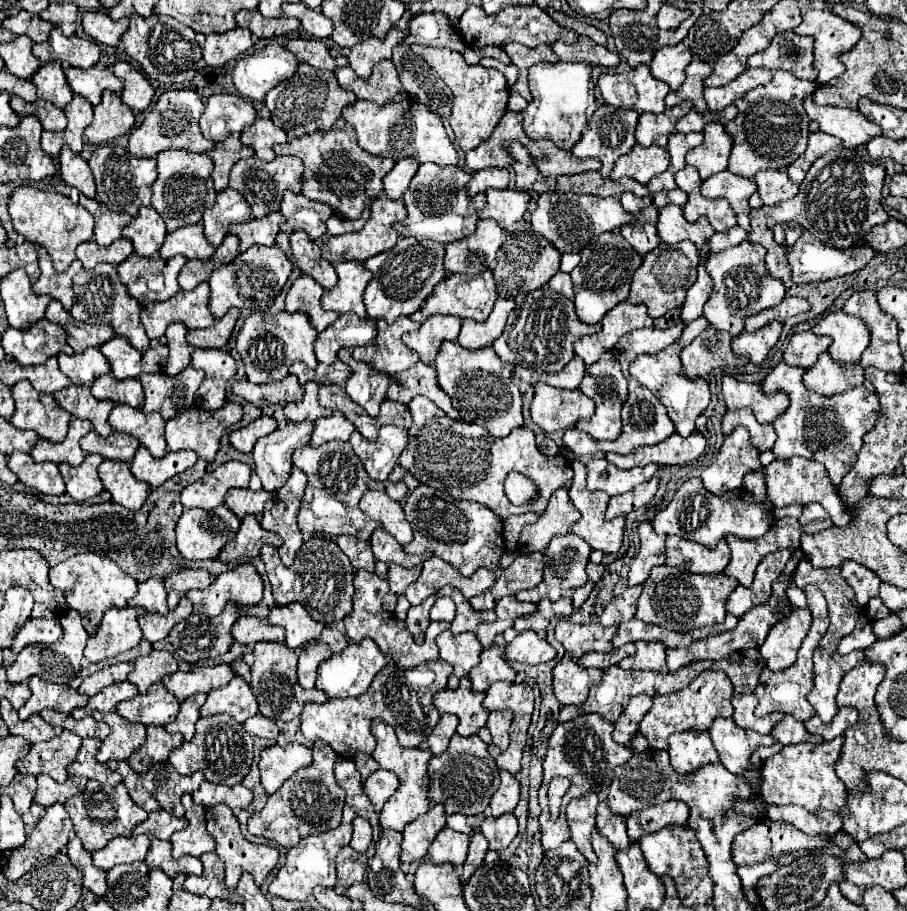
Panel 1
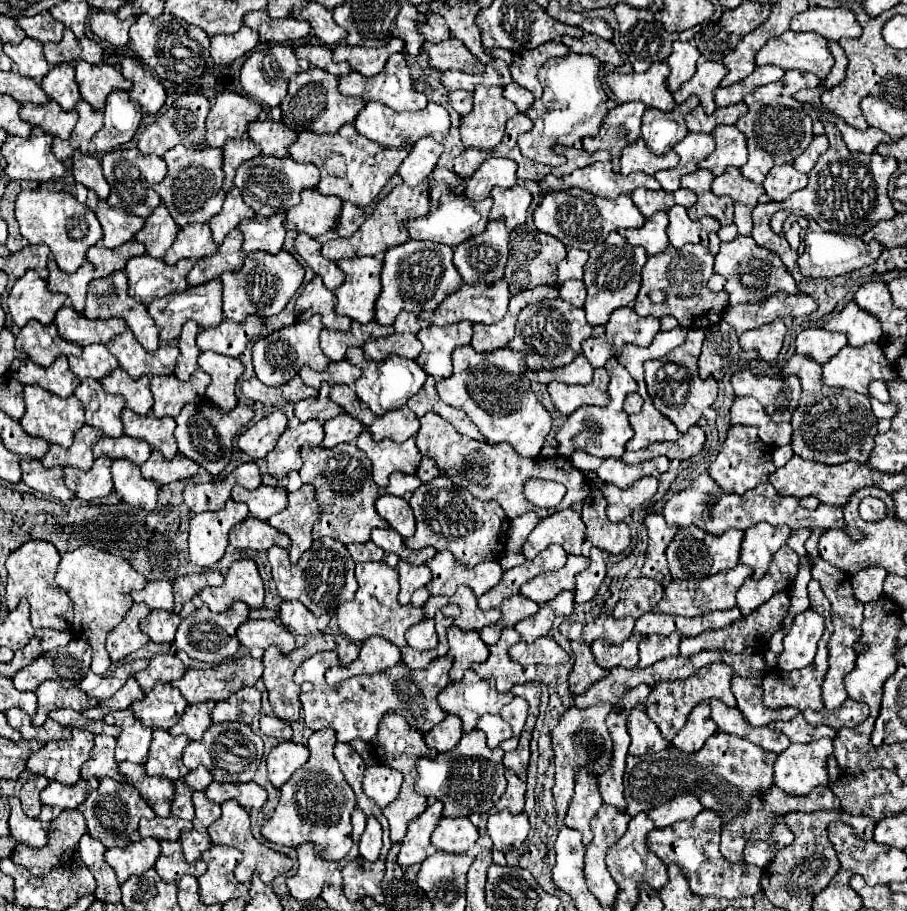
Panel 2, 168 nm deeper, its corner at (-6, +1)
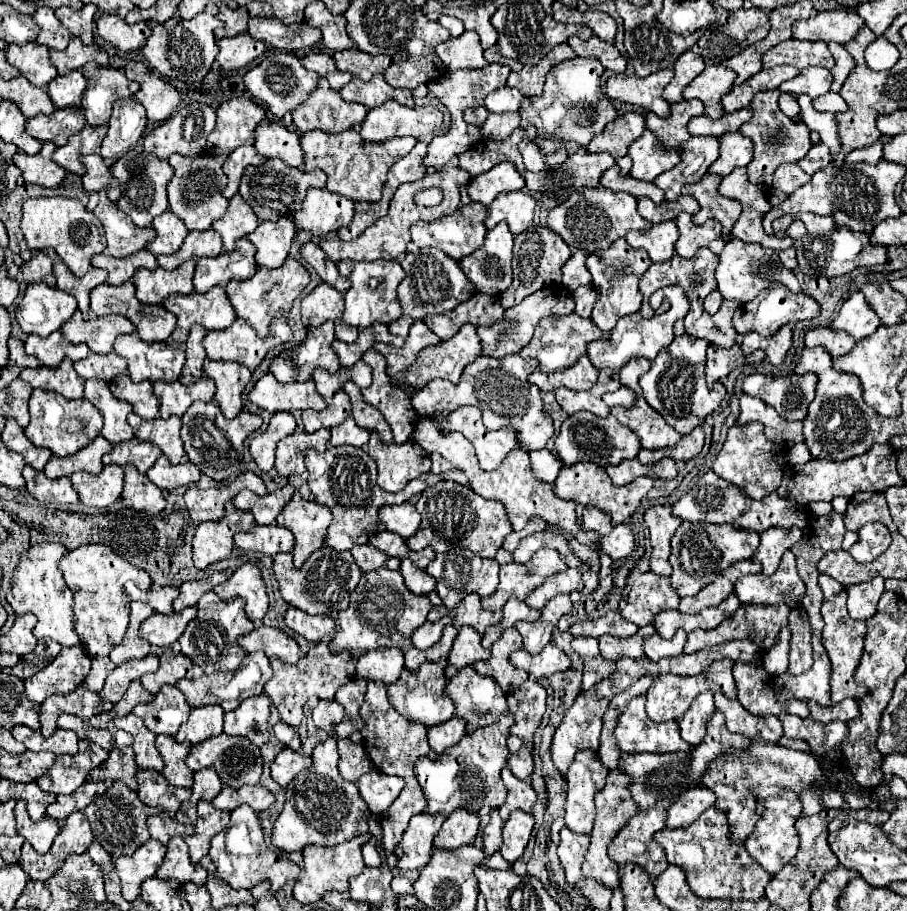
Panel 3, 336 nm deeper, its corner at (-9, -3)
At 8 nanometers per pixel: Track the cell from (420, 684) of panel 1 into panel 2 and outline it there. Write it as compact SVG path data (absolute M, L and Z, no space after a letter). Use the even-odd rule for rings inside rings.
M321 651L309 657L297 671L295 671L295 683L301 685L303 682L311 683L313 689L309 693L299 695L303 713L305 713L305 725L313 731L319 731L323 727L329 727L337 733L337 741L349 743L353 739L371 741L377 733L377 723L381 721L383 713L395 711L403 713L405 721L411 723L421 733L427 733L437 723L445 719L445 711L437 703L439 691L443 691L449 685L449 669L453 665L451 657L439 657L431 661L425 669L411 671L407 665L399 663L383 673L375 675L359 675L341 681L335 687L329 687L325 683L325 671L338 665L339 659L334 651Z

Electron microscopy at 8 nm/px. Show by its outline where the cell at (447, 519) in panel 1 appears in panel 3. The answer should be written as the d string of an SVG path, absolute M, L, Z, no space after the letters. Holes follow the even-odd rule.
M438 481L436 485L428 487L416 503L416 511L422 515L422 525L406 541L412 551L422 551L426 547L432 547L436 553L448 553L450 549L470 549L478 557L492 559L502 547L506 535L512 533L512 525L500 501L488 501L456 481Z

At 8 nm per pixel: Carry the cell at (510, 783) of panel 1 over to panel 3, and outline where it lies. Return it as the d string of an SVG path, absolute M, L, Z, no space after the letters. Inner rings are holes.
M508 767L502 769L502 781L508 789L508 797L506 797L504 805L500 807L500 817L506 821L510 811L514 811L514 809L530 811L534 801L536 801L536 791L532 789L532 785L526 783L526 781L516 779Z

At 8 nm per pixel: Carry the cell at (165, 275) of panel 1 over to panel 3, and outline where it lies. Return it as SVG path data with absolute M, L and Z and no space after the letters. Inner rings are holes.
M188 259L184 265L180 265L174 271L166 271L162 267L156 269L138 269L134 273L132 283L136 285L136 297L142 303L158 305L172 293L192 293L192 273L194 273L196 261Z

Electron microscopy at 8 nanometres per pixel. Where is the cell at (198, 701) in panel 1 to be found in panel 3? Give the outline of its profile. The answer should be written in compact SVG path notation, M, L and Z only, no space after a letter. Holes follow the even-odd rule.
M206 705L206 707L192 709L188 721L180 727L174 739L180 743L190 741L192 745L202 743L204 739L222 733L222 721L224 721L224 709L218 705Z

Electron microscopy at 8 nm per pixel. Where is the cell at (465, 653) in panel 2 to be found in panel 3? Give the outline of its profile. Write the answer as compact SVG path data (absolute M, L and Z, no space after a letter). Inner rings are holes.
M460 627L458 635L454 639L452 651L448 655L448 667L444 671L444 675L448 679L452 679L458 669L466 667L466 665L474 665L476 661L486 661L490 657L490 651L486 651L480 645L480 635L476 629L470 627Z

